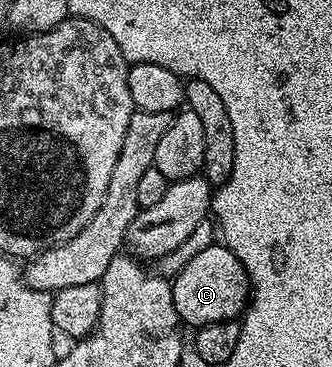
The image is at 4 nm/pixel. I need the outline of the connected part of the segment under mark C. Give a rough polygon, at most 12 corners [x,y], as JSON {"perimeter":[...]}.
{"perimeter":[[225,244],[173,277],[183,325],[238,320],[250,279]]}

